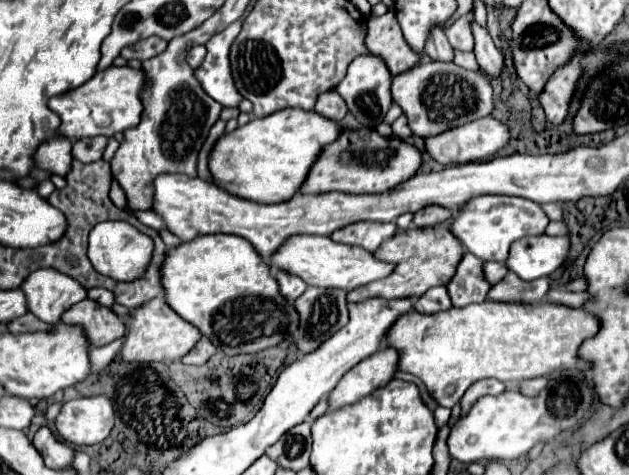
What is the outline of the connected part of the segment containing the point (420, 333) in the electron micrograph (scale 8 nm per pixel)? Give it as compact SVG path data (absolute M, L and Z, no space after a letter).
M485 300L483 304L471 304L465 308L451 308L439 314L403 314L393 328L389 330L389 346L399 348L399 370L411 372L423 380L429 394L436 402L446 408L452 408L461 400L465 390L483 378L497 378L501 382L519 382L525 378L547 376L557 370L591 370L593 364L579 358L579 346L587 338L593 338L601 330L601 320L587 312L585 308L569 308L555 302L539 304L519 304L519 302L493 302Z

